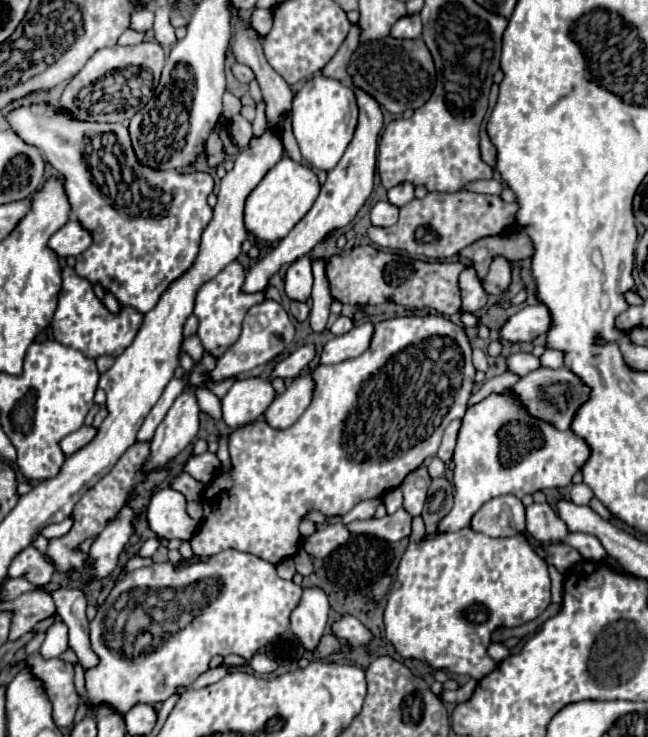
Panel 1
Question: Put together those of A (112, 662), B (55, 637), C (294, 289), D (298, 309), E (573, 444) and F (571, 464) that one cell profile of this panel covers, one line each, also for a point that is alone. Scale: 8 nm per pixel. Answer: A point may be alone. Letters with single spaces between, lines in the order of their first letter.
A
B
C
D
E F

